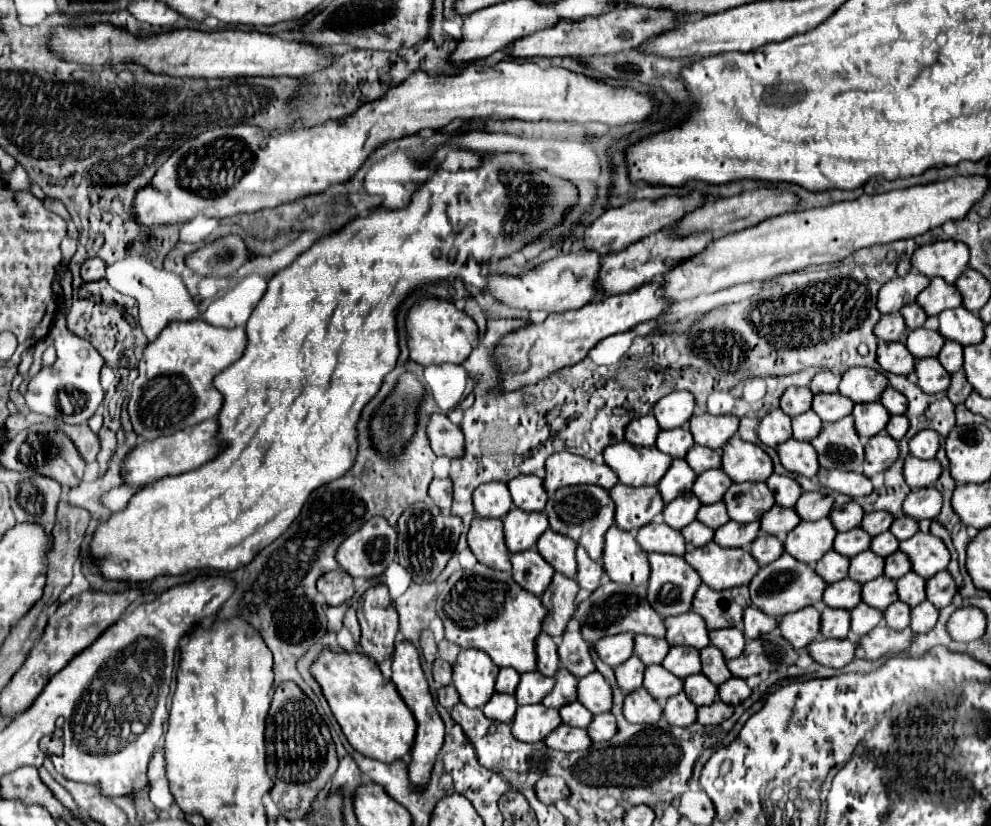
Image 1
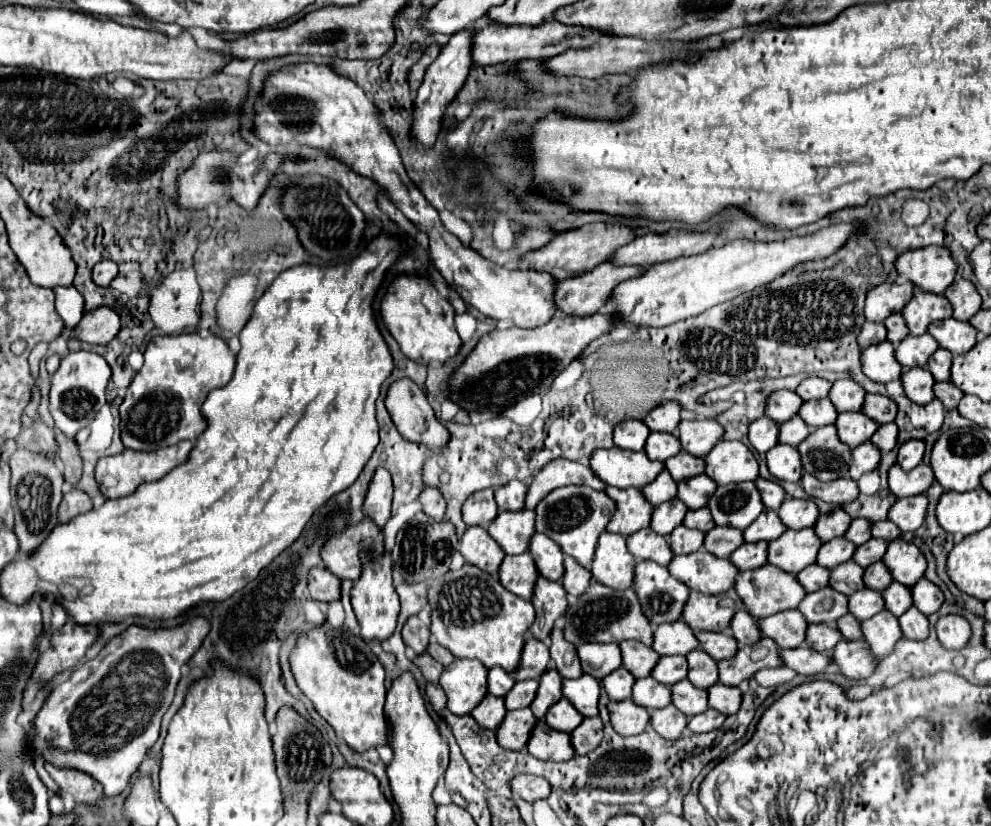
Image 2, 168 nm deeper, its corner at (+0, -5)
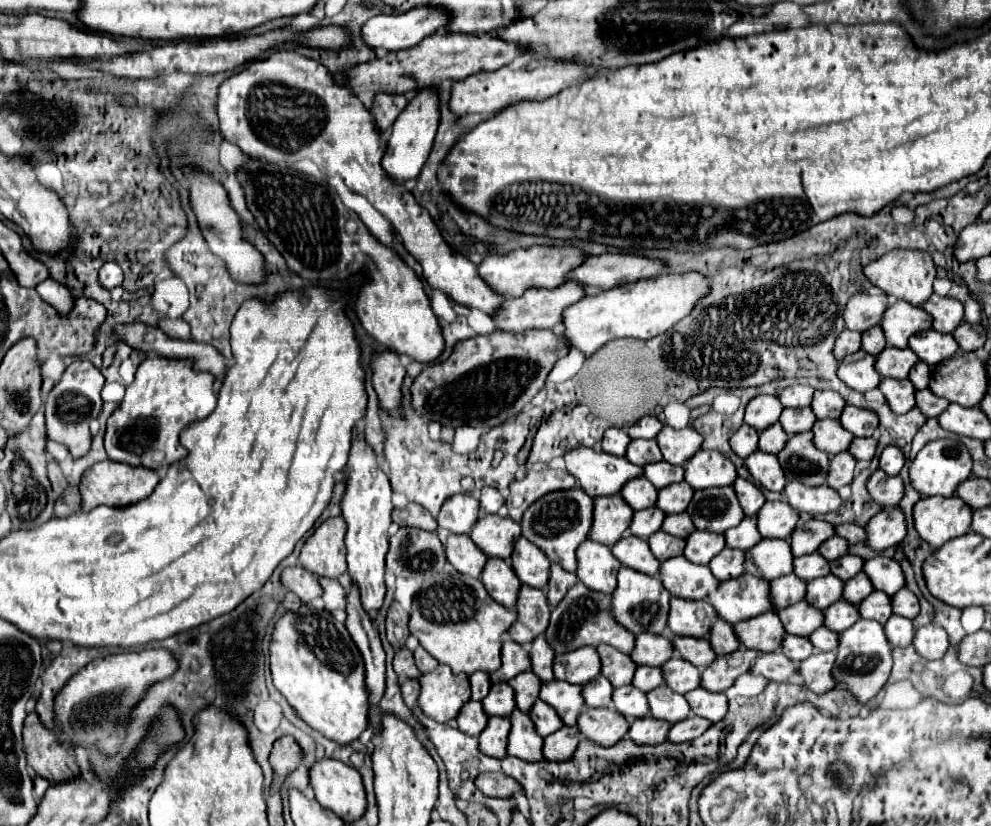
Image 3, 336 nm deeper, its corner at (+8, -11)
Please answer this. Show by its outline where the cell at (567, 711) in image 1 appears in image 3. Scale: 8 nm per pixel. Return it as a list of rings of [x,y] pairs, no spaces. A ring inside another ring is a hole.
[[[540,699],[534,701],[534,705],[532,705],[532,709],[528,711],[528,715],[530,715],[530,719],[532,719],[534,727],[536,727],[536,733],[538,733],[540,737],[550,735],[550,733],[554,733],[556,729],[560,729],[560,727],[564,725],[564,723],[560,721],[560,717],[556,717],[556,711],[550,709],[550,707],[548,707],[544,701],[540,701]]]

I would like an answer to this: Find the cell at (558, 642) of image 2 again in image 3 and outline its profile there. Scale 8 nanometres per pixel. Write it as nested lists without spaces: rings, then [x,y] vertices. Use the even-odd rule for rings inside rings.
[[[542,635],[532,641],[528,655],[530,655],[530,663],[532,663],[532,673],[536,673],[542,681],[552,681],[554,679],[554,675],[552,675],[554,653]]]

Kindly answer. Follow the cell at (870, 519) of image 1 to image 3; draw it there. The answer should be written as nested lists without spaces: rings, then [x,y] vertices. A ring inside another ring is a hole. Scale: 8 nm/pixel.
[[[838,535],[830,537],[828,541],[824,541],[824,543],[820,545],[820,549],[818,549],[818,553],[820,553],[824,559],[828,559],[828,561],[834,561],[834,559],[846,555],[846,551],[848,551],[848,541],[842,539],[842,537],[838,537]]]

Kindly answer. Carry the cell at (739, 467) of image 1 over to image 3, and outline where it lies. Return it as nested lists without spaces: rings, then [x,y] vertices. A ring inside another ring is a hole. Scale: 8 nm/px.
[[[698,451],[684,463],[684,481],[692,489],[732,485],[736,477],[736,467],[720,451]]]

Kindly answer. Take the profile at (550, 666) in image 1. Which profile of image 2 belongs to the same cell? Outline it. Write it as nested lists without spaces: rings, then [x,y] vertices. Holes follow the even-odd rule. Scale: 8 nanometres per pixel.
[[[528,635],[526,643],[524,643],[524,651],[522,651],[522,661],[520,667],[516,671],[516,681],[522,679],[540,679],[540,675],[544,675],[544,671],[548,669],[550,663],[550,655],[548,655],[548,645],[532,639],[532,635]]]

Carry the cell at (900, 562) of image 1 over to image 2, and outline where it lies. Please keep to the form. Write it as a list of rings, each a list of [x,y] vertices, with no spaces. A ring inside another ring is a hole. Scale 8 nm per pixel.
[[[884,561],[874,563],[874,565],[868,567],[866,573],[864,573],[864,583],[866,583],[866,587],[876,589],[876,591],[884,591],[892,581],[894,581],[894,579],[892,579],[892,573],[890,573],[888,567],[884,565]]]

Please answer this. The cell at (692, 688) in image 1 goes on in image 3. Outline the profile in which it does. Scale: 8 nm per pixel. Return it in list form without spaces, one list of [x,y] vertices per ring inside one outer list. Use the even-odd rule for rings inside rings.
[[[660,685],[646,693],[650,715],[656,719],[664,719],[668,723],[678,723],[688,717],[690,707],[686,699],[678,693],[672,693],[672,689],[666,689],[666,685]]]

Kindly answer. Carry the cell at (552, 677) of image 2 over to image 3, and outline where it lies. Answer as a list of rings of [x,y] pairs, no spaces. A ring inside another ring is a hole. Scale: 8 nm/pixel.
[[[524,671],[516,677],[512,677],[508,681],[508,685],[514,689],[514,699],[516,699],[516,707],[522,713],[528,713],[528,709],[532,707],[532,703],[538,699],[540,693],[540,679],[532,673],[532,671]]]

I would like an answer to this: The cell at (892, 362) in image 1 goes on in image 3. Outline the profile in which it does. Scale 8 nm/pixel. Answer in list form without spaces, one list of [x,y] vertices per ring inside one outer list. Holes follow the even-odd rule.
[[[864,351],[844,357],[838,365],[836,375],[850,389],[860,391],[860,393],[866,393],[866,391],[878,387],[878,383],[880,383],[880,375],[874,369],[874,357]]]

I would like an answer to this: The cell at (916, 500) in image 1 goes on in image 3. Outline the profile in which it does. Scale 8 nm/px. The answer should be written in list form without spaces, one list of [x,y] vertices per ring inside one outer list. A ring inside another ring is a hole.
[[[886,507],[878,511],[864,529],[866,529],[866,545],[872,551],[880,553],[888,547],[898,545],[904,539],[906,521],[898,507]]]

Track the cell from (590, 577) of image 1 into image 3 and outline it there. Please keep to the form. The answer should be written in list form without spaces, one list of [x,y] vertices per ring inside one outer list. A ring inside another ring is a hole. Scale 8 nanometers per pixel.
[[[560,565],[550,567],[550,579],[548,579],[548,605],[558,605],[558,601],[566,595],[566,591],[578,581],[576,573],[560,569]]]

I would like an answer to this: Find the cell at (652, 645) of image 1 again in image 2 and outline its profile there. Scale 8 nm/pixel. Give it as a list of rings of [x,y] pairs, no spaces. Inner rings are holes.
[[[622,641],[620,649],[622,649],[622,665],[628,671],[632,671],[636,679],[648,677],[660,659],[656,651],[652,651],[648,645],[636,641]]]

